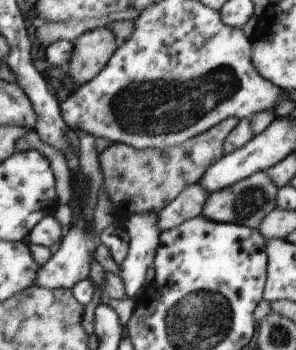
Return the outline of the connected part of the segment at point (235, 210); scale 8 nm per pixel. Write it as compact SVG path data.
M261 171L237 181L231 187L213 191L205 201L200 215L217 223L237 223L259 229L259 224L268 213L277 208L275 197L279 187L267 177L267 171Z

